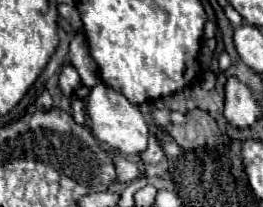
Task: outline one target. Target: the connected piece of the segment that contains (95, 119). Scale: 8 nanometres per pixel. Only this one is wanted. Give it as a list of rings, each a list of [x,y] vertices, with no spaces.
[[[98,81],[88,95],[88,115],[90,115],[90,127],[92,133],[98,141],[108,145],[110,149],[122,153],[122,155],[132,155],[132,153],[142,153],[148,145],[148,125],[144,121],[144,115],[140,113],[138,107],[128,103],[124,95],[108,87],[106,83]]]

